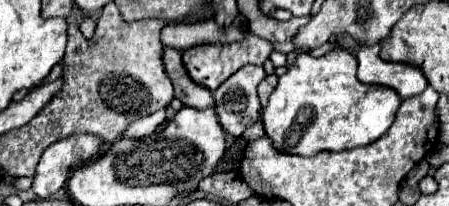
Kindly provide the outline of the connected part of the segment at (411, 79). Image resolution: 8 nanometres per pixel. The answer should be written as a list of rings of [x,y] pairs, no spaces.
[[[362,46],[356,54],[358,58],[358,80],[362,84],[378,84],[396,90],[400,98],[420,94],[428,82],[420,68],[408,64],[382,62],[380,46]]]

